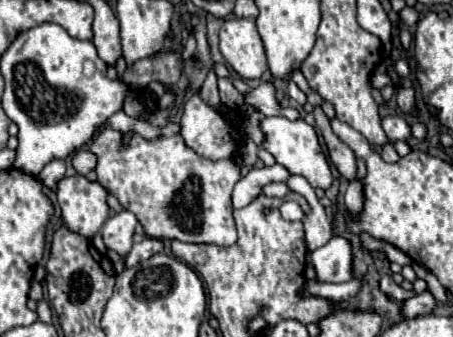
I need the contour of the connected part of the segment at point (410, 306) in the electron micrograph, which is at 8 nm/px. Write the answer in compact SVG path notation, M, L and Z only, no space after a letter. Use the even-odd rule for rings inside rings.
M423 291L419 295L413 295L403 303L403 315L405 317L417 317L417 315L429 315L433 307L437 305L437 299L431 295L431 291Z

